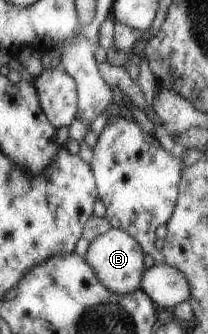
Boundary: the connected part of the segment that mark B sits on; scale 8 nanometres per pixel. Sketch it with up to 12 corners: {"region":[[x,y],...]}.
{"region":[[122,229],[91,241],[85,259],[113,293],[141,290],[143,250]]}

